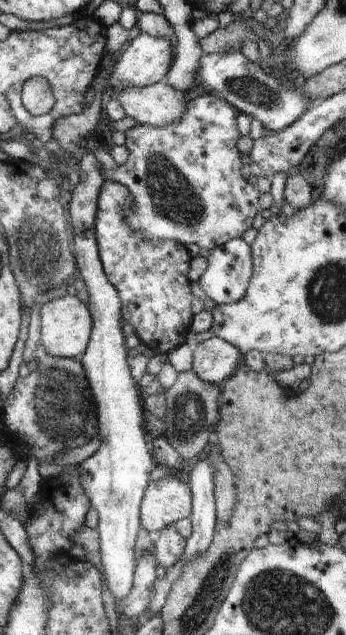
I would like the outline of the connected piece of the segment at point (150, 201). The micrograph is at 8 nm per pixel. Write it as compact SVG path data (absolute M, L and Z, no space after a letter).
M206 92L188 100L186 114L180 121L162 126L136 124L124 132L129 152L127 161L116 170L106 170L105 176L130 189L134 204L130 208L126 224L134 232L140 233L144 240L170 239L185 246L196 244L202 250L212 250L242 236L252 226L254 216L260 212L260 192L250 186L240 174L242 156L236 148L236 142L240 138L236 116L238 112L227 100Z

